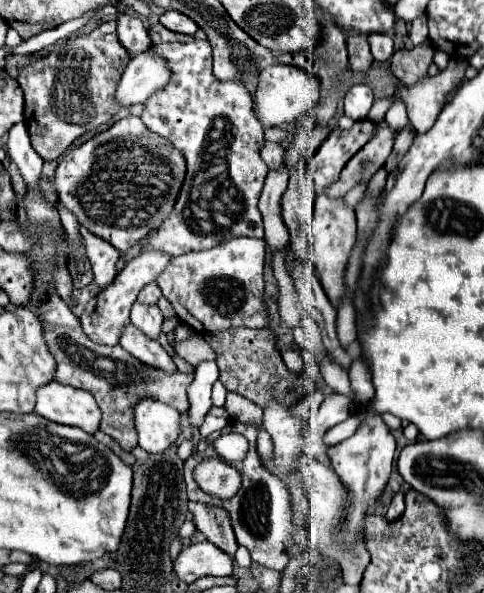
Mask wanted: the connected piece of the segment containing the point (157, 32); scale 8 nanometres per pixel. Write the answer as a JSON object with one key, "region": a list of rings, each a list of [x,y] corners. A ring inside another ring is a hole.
{"region":[[[155,24],[155,26],[151,28],[151,40],[153,40],[153,44],[163,44],[163,42],[191,42],[193,36],[187,36],[187,34],[175,34],[175,32],[167,30],[165,26]]]}

